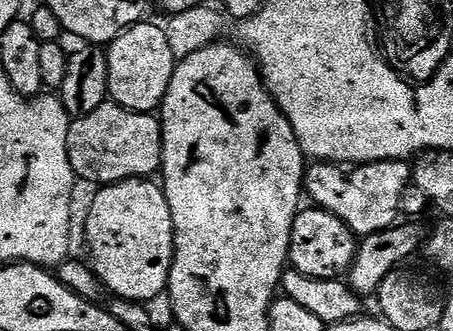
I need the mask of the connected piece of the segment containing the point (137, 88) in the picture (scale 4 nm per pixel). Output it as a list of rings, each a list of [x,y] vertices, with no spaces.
[[[140,21],[127,31],[122,31],[106,48],[109,61],[110,102],[130,111],[154,112],[160,106],[169,89],[169,81],[177,62],[173,49],[169,49],[169,37],[162,26]]]

